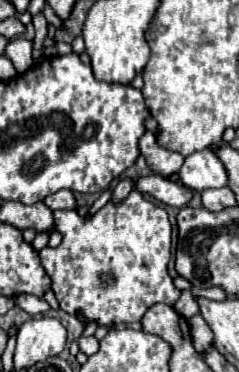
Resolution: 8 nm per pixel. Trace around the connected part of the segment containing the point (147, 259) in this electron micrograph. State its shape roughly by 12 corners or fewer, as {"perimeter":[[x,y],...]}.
{"perimeter":[[132,190],[56,210],[60,310],[100,324],[174,306],[172,226]]}

